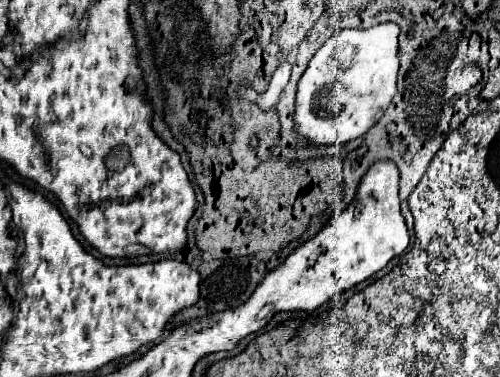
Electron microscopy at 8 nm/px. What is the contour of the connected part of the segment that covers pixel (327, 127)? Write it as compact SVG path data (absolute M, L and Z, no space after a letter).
M385 22L367 30L341 30L311 58L297 86L295 134L299 146L345 144L363 136L397 94L399 26Z

